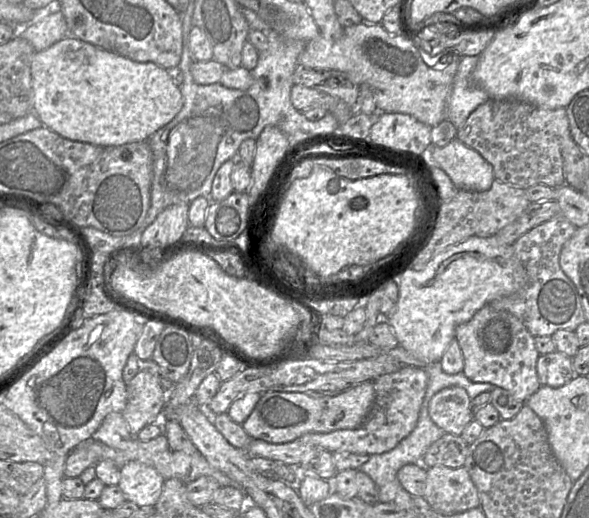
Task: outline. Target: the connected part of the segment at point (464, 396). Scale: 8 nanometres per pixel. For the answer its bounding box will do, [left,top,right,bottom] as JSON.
[429,386,474,436]

